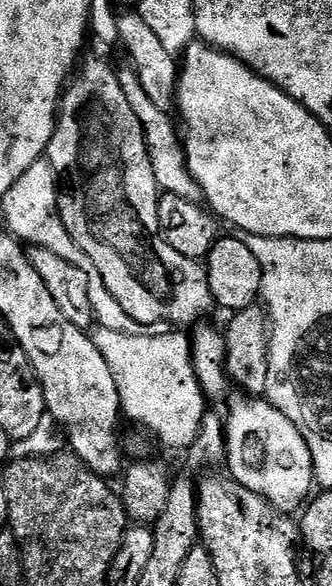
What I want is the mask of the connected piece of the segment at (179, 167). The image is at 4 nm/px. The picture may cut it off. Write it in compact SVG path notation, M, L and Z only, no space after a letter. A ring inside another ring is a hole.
M125 65L125 68L118 70L120 84L123 93L126 94L127 101L130 102L131 109L135 112L135 117L139 118L139 123L143 125L144 140L147 141L148 157L151 160L151 169L154 170L158 188L164 193L183 197L192 203L198 203L203 198L202 189L191 177L188 163L185 157L183 141L180 132L176 131L175 125L168 112L159 109L148 96L143 85L139 82L139 77L134 73L132 66Z

